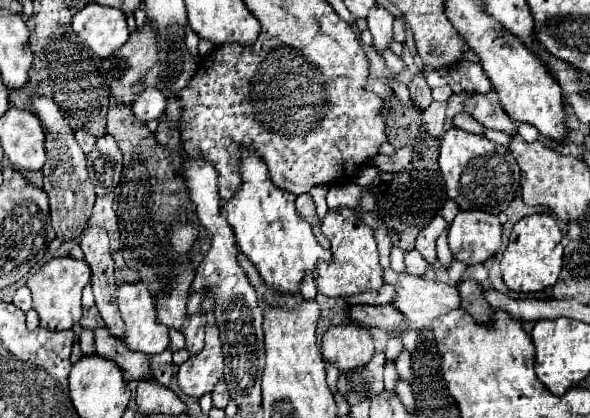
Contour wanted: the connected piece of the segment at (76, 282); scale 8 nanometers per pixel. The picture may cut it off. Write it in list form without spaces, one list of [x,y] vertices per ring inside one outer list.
[[[59,257],[47,261],[33,277],[27,279],[27,287],[33,295],[33,309],[41,317],[41,327],[51,331],[71,329],[75,321],[81,321],[81,291],[91,279],[91,269],[85,261],[73,257]]]

